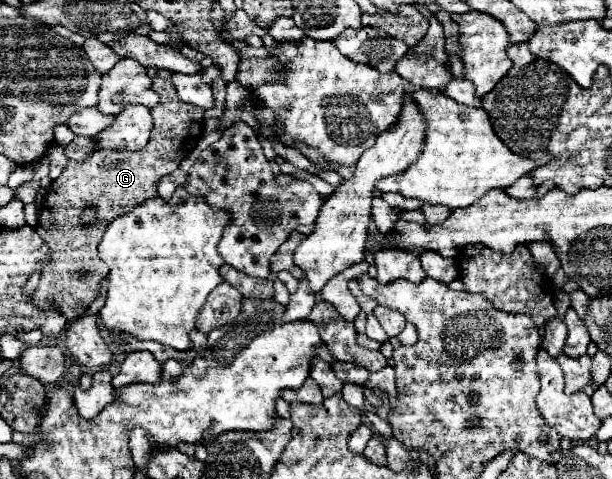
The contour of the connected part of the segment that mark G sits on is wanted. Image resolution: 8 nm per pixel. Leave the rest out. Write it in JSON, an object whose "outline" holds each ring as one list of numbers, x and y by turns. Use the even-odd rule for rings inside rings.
{"outline":[[154,78,154,90,160,94,160,104,152,108,154,118,154,130,150,136,150,142,140,152,122,152,122,150,96,150,92,156,88,156,82,162,68,160,64,172,60,178,56,178,44,198,44,206,40,210,36,232,40,238,48,244,48,262,44,262,40,286,34,292,32,302,46,310,50,306,56,306,60,314,74,322,86,312,90,302,94,300,94,294,98,290,98,282,108,274,106,262,98,258,98,234,96,230,84,228,80,224,80,210,86,204,96,206,102,210,104,206,110,206,112,218,116,218,116,210,122,214,134,210,134,206,142,204,148,198,156,198,156,184,158,180,176,170,180,166,180,160,190,152,192,144,198,142,202,136,202,122,204,122,204,110,198,110,198,106,190,106,182,102,176,94,176,88,172,80],[78,272,88,272,88,282,78,280]]}

